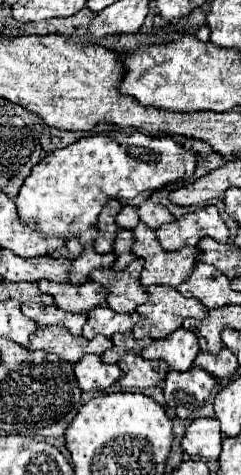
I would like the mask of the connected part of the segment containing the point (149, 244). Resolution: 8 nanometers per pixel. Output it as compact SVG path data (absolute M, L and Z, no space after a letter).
M138 224L134 228L134 246L132 252L144 258L144 270L140 282L144 286L152 284L166 284L178 286L182 284L198 264L198 248L186 246L176 252L168 252L160 246L156 232L148 226Z

